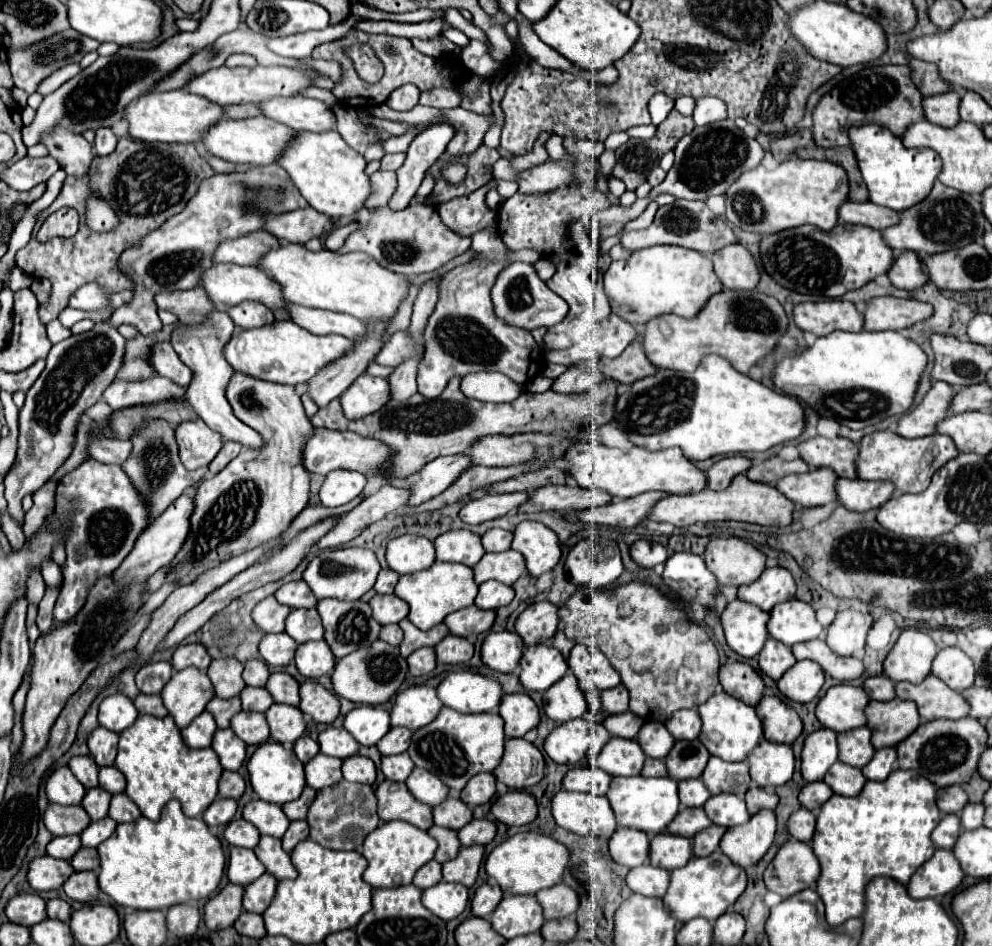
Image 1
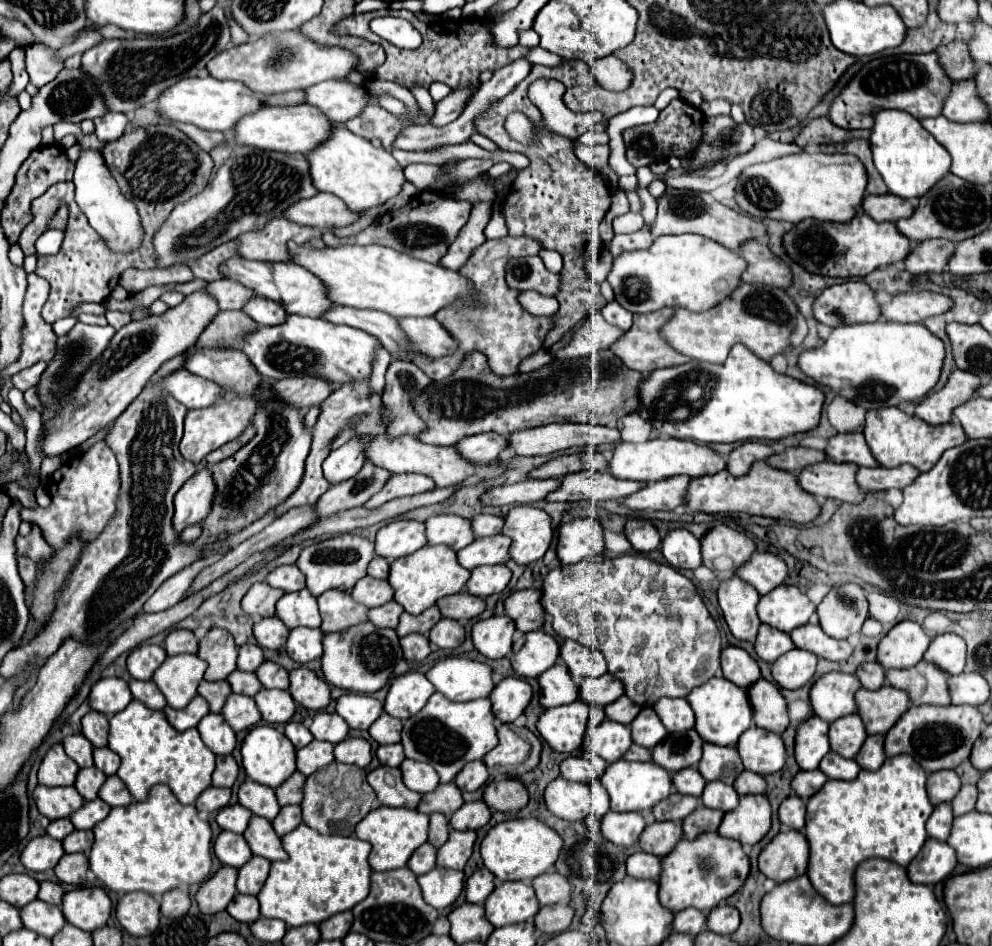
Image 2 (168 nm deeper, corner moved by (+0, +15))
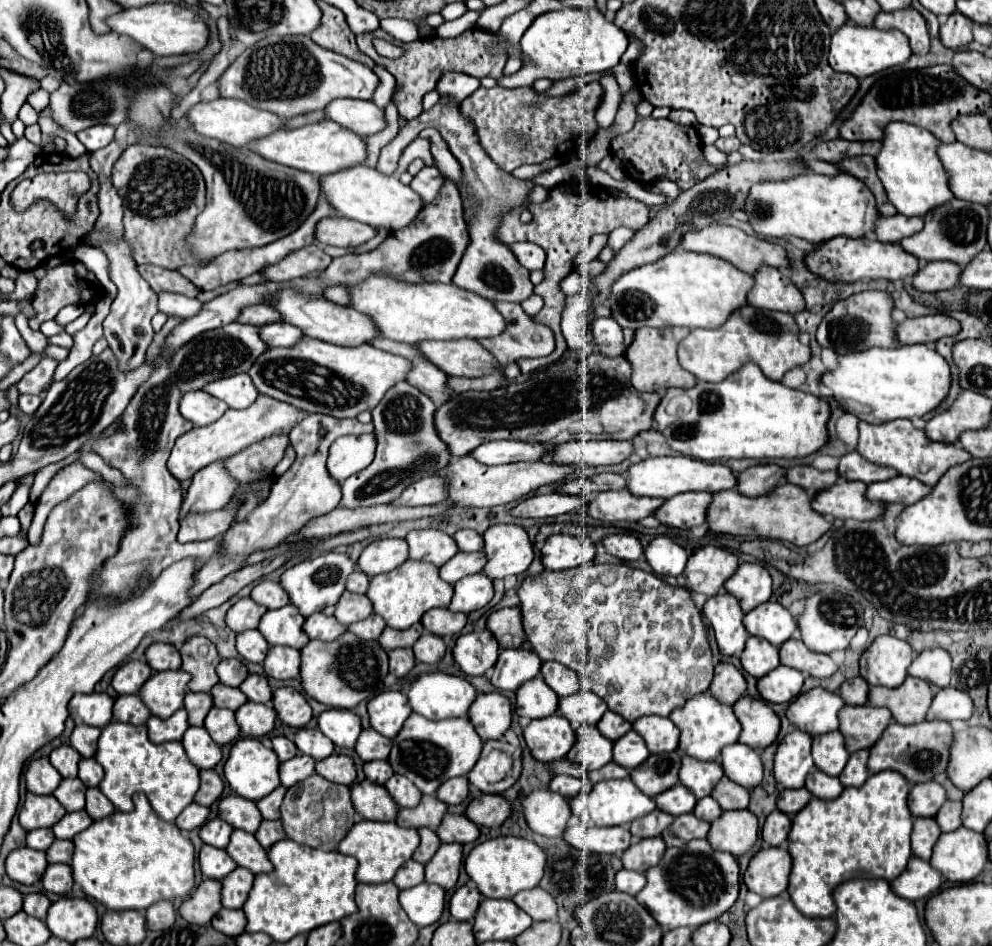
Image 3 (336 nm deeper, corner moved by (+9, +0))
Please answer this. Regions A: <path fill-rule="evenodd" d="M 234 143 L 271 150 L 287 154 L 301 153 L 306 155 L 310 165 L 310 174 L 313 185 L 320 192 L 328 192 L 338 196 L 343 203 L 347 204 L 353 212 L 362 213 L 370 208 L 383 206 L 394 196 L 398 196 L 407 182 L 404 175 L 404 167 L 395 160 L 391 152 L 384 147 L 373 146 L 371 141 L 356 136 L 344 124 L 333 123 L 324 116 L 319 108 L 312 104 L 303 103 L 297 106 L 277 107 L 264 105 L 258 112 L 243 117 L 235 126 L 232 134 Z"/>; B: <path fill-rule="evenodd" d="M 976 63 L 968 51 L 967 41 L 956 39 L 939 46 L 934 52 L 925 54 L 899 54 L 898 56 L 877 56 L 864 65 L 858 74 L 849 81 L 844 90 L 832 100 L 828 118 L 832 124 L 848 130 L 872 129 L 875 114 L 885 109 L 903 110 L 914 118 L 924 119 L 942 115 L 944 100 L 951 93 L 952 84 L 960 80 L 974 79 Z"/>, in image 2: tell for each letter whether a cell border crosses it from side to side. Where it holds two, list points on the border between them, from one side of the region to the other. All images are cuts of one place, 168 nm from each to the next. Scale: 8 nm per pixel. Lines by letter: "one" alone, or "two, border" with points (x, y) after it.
A: two, border (336, 124), (331, 129), (330, 135), (322, 143), (305, 154)
B: two, border (935, 52), (939, 64), (953, 83)

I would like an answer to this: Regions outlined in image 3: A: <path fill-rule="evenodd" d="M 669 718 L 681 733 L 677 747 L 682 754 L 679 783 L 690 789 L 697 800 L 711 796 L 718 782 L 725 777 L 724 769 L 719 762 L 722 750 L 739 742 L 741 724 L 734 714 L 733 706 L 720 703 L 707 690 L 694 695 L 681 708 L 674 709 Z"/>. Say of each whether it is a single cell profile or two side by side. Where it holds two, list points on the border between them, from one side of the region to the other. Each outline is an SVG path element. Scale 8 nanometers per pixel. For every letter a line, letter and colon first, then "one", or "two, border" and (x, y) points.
A: two, border (682, 755), (684, 753), (701, 760), (718, 761)

